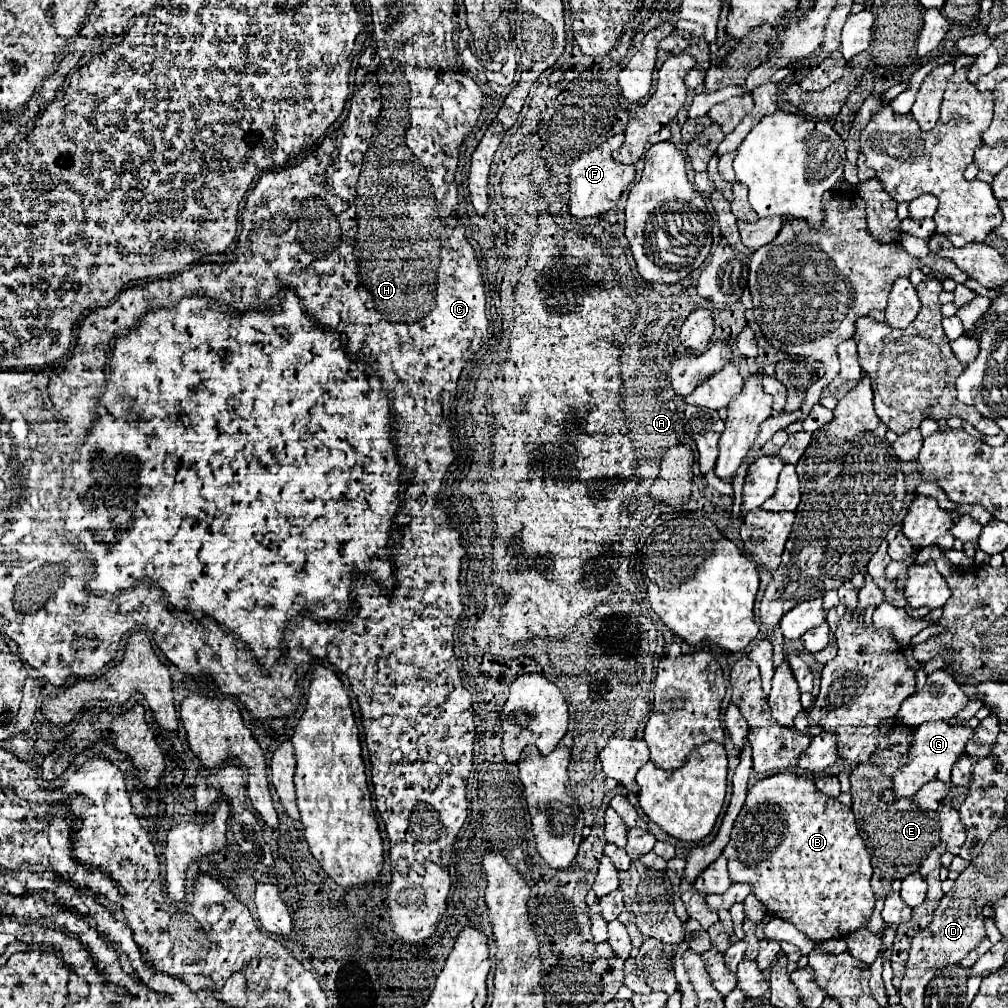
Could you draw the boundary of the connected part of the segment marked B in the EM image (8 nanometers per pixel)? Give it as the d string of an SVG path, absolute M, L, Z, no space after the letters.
M780 772L776 776L768 776L768 778L762 778L758 780L752 790L748 792L748 798L734 822L734 828L732 828L732 836L730 836L730 842L728 846L724 848L722 852L728 860L728 872L730 872L730 878L732 882L742 882L742 884L750 884L752 888L752 894L760 900L760 904L768 910L768 914L776 916L776 918L782 918L790 924L794 924L800 932L804 932L812 942L820 942L820 940L830 940L830 938L846 938L848 934L852 934L852 930L864 926L874 910L874 892L870 888L870 876L872 876L872 866L870 866L870 856L866 852L866 846L864 846L864 840L860 838L858 834L858 828L856 828L856 820L854 820L854 814L850 808L842 806L836 798L828 798L824 796L822 792L816 790L814 786L814 780L806 774L794 774L794 772Z

